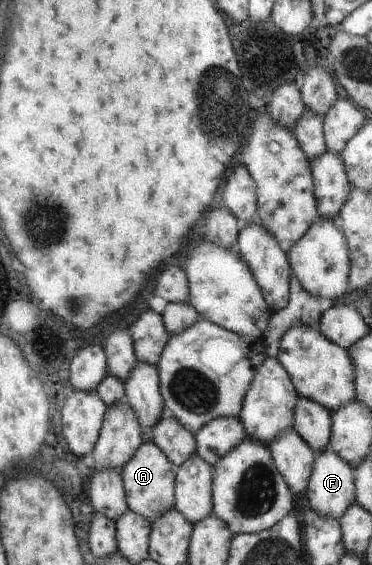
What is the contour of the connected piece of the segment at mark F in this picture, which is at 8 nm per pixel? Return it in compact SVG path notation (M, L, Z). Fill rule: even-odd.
M326 448L320 454L317 454L308 481L307 491L305 492L310 509L321 517L339 521L346 509L355 504L353 469L347 462L338 458L338 455L330 448Z

